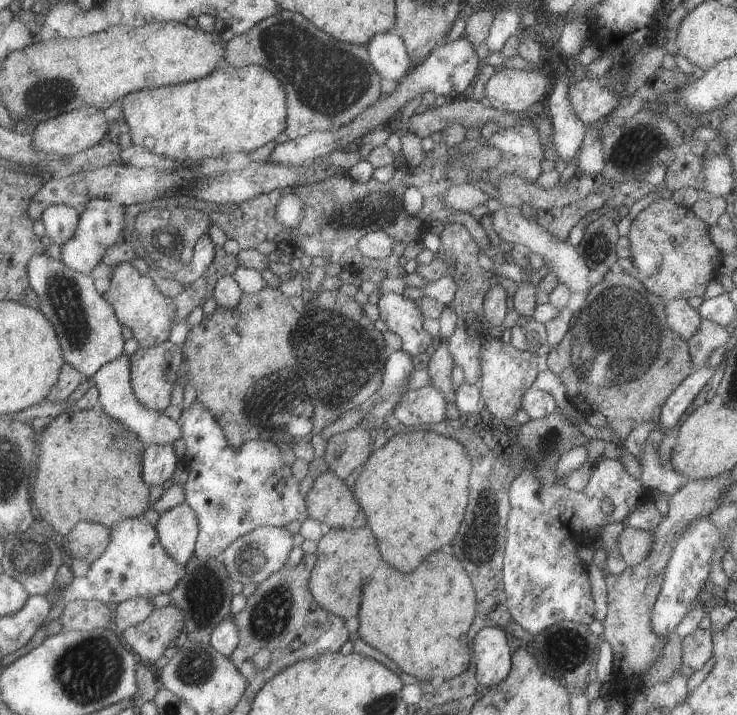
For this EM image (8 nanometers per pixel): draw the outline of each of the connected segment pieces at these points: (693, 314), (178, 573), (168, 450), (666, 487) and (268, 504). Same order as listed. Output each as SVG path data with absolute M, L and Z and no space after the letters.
M674 298L664 301L668 327L685 340L697 330L700 314L685 299Z
M142 518L125 519L112 529L112 543L84 577L77 577L64 589L53 587L46 597L52 605L71 601L100 600L115 607L123 601L172 593L181 582L186 567L179 564L160 541L158 530Z
M150 444L144 452L144 479L150 486L167 482L177 472L179 461L172 444Z
M651 430L643 445L643 458L638 461L641 467L640 482L644 488L657 489L665 495L672 495L685 484L685 478L671 466L661 466L656 457L656 450L664 434Z
M195 400L190 407L183 409L179 422L183 429L186 444L184 461L188 467L186 501L196 510L200 520L200 535L195 556L203 560L223 558L230 544L240 536L253 532L256 528L273 525L288 526L293 521L310 518L306 496L301 494L301 482L291 472L291 466L283 462L283 454L275 441L252 440L236 449L225 434L217 417L201 401Z

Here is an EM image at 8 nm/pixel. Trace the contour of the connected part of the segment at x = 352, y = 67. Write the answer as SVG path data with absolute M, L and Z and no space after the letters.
M279 6L277 14L227 42L225 64L261 65L274 72L288 92L288 139L350 125L381 98L383 77L370 59L368 45L338 41L303 14Z

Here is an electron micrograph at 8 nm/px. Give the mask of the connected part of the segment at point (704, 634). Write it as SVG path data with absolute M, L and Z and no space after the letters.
M695 628L681 641L682 663L691 670L699 670L712 655L712 630Z

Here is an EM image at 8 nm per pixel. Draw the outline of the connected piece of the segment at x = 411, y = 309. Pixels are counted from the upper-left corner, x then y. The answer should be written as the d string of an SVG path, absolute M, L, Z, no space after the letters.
M387 293L381 296L377 303L381 312L380 319L394 333L398 334L403 342L403 348L411 355L417 356L421 352L425 352L429 348L429 344L433 344L435 339L425 328L423 328L423 320L425 320L424 312L421 312L417 300L405 298L401 294Z

